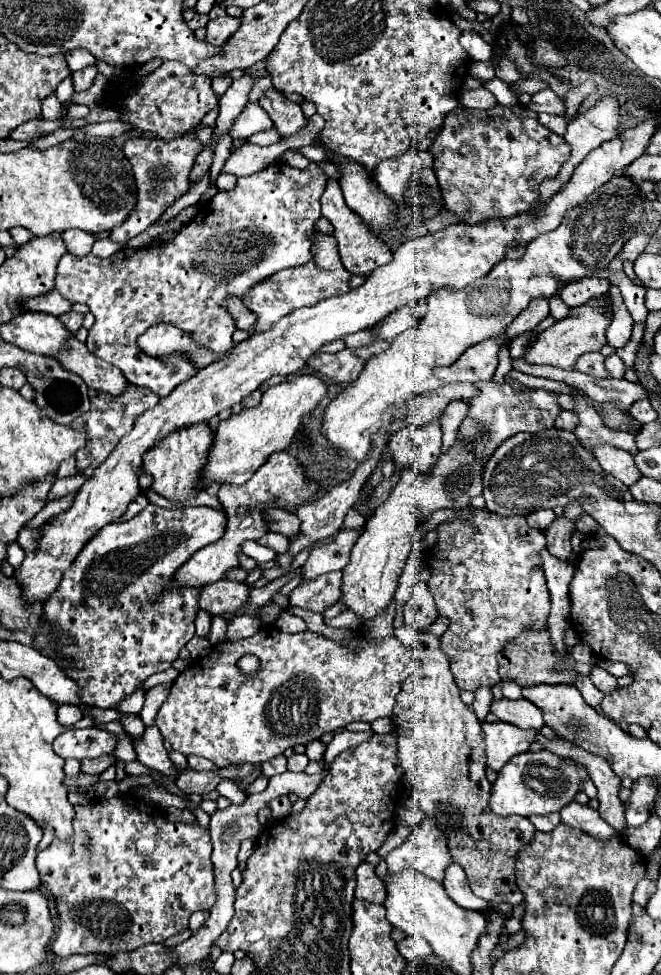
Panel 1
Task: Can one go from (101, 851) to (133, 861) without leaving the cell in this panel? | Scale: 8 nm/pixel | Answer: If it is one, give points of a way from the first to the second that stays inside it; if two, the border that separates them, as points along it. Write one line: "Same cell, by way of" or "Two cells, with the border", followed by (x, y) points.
Same cell, by way of (98, 842), (114, 845), (126, 855)

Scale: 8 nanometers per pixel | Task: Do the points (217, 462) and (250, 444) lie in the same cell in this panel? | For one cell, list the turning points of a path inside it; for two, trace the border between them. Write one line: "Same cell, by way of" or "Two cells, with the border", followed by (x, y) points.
Same cell, by way of (235, 462)

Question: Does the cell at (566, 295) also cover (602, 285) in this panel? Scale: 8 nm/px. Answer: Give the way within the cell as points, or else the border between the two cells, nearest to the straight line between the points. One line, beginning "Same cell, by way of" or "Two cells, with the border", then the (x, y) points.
Same cell, by way of (584, 284), (590, 284)

